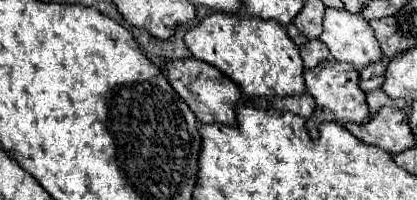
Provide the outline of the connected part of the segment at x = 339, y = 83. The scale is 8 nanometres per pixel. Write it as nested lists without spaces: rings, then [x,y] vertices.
[[[326,59],[326,61],[318,63],[314,69],[308,69],[304,73],[304,77],[306,77],[306,91],[316,101],[316,109],[308,117],[306,125],[318,127],[324,121],[366,123],[370,119],[368,105],[366,105],[366,95],[358,87],[360,77],[358,77],[358,71],[354,69],[354,65],[350,65],[350,63],[338,63],[334,59]]]

